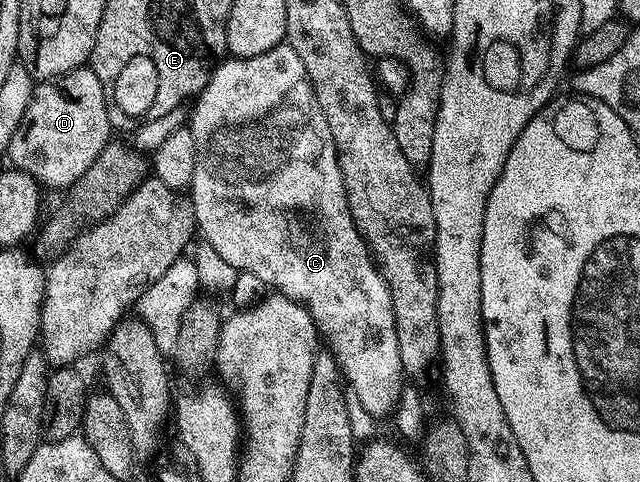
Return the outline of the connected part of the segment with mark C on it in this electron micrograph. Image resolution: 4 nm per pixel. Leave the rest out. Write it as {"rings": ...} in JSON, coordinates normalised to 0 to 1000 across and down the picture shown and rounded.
{"rings":[[[448,89],[423,98],[411,114],[397,118],[366,118],[347,124],[333,145],[323,180],[309,193],[300,212],[302,237],[292,251],[292,266],[305,288],[305,363],[298,386],[298,415],[313,490],[336,521],[344,535],[352,537],[372,566],[391,566],[411,579],[411,587],[422,602],[466,624],[481,641],[486,662],[495,672],[497,693],[514,697],[517,728],[533,763],[539,797],[548,809],[550,822],[558,824],[567,844],[588,869],[606,867],[620,842],[620,828],[627,817],[636,784],[627,768],[623,745],[623,695],[617,687],[617,645],[611,637],[611,604],[589,560],[583,544],[583,529],[577,523],[564,483],[555,471],[555,454],[548,446],[548,429],[542,421],[542,396],[536,380],[536,355],[527,328],[523,288],[517,288],[517,272],[511,263],[511,247],[505,239],[505,222],[498,222],[498,205],[492,205],[492,189],[486,180],[486,164],[480,164],[480,139],[473,139],[473,122],[461,114],[461,106]]]}

